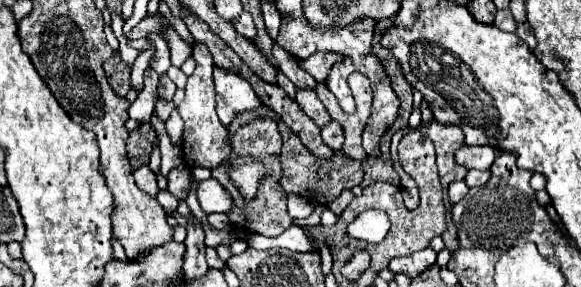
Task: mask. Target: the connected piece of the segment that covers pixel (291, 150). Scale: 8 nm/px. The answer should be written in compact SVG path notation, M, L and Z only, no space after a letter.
M276 119L276 121L278 121L278 127L280 127L280 133L282 133L282 139L284 139L280 161L282 161L282 167L284 167L282 187L288 193L306 197L306 199L310 199L310 201L314 201L318 205L328 207L340 195L342 189L346 189L346 187L352 189L354 185L362 183L360 161L354 161L354 159L346 156L343 151L335 152L330 161L316 159L314 155L308 155L306 147L300 143L300 139L290 131L290 127L284 121L280 121L280 119Z

